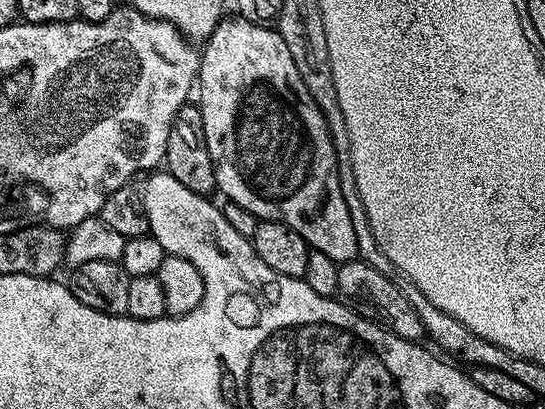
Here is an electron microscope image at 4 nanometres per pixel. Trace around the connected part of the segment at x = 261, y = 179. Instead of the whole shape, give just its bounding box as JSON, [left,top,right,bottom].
[197,16,359,263]

